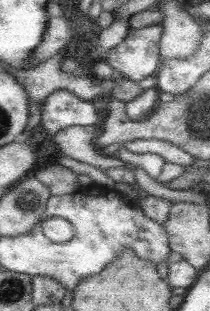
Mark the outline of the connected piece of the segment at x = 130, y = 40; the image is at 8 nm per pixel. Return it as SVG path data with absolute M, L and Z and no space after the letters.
M159 24L139 29L130 28L125 38L118 42L104 57L111 70L120 72L123 78L138 83L146 76L153 76L159 67Z

